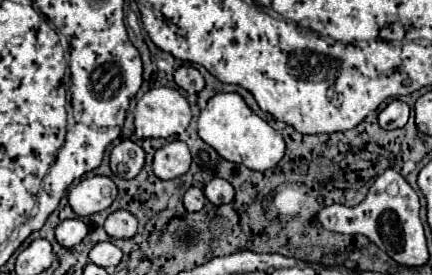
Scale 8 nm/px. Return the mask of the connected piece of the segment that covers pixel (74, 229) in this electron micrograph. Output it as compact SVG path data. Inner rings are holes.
M65 219L55 229L57 243L63 247L75 247L77 243L83 241L85 235L87 235L87 225L81 219Z

